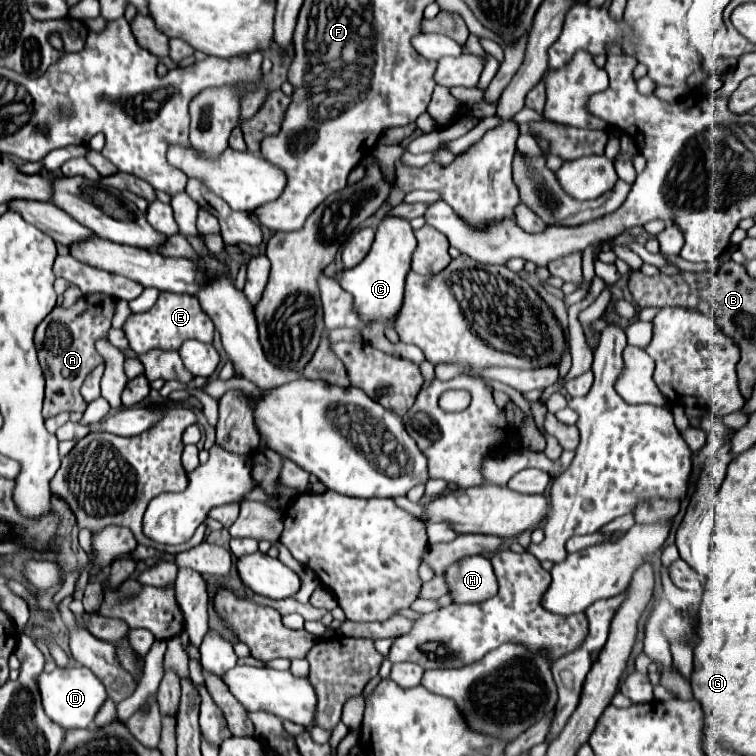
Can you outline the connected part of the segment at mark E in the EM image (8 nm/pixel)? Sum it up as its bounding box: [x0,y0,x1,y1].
[123,292,215,356]

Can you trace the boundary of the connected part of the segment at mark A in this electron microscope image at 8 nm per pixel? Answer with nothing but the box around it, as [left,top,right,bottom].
[35,294,117,418]

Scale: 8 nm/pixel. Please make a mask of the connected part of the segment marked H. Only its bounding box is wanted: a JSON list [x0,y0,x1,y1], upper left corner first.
[445,556,497,602]

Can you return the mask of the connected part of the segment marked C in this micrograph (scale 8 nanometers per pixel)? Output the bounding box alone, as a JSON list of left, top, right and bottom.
[339,218,417,326]

